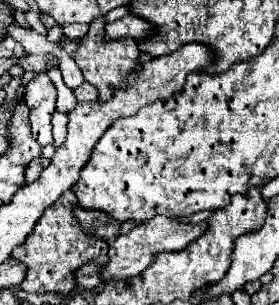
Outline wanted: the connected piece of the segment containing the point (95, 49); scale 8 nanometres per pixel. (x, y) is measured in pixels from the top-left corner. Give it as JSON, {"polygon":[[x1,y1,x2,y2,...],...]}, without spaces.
{"polygon":[[97,17,97,21,93,21,89,25,89,31,85,37,81,37,81,43,77,45,77,53,73,55,75,63,79,65,79,69,83,71,83,77,87,83,91,83,97,91,99,91,99,101,109,101,109,97,113,97,113,91,119,85,125,85,125,75,131,73,131,69,135,69,139,65,137,57,139,57,139,45,133,37,121,37,121,39,105,39,105,25,107,19,105,17]]}

